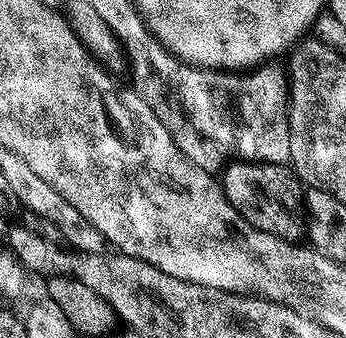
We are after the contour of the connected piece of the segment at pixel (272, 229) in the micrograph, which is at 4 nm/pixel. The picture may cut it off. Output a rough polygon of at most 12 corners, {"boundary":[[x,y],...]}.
{"boundary":[[232,163],[220,184],[252,228],[307,236],[304,189],[281,165]]}

